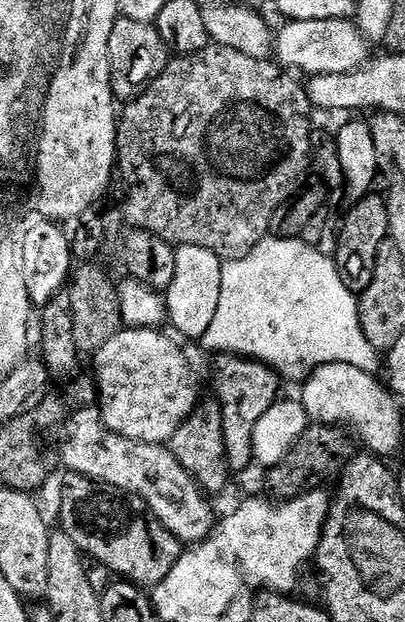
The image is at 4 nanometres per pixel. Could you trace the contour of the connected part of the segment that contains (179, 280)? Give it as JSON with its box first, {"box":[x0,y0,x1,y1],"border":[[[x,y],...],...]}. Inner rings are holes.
{"box":[166,246,222,339],"border":[[[181,246],[176,251],[178,264],[174,267],[174,284],[166,292],[166,318],[180,334],[188,338],[203,339],[206,328],[214,320],[214,312],[218,312],[218,296],[222,296],[222,260],[214,252],[197,246]]]}

